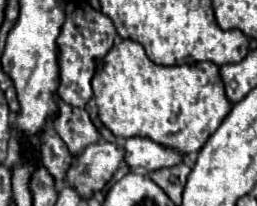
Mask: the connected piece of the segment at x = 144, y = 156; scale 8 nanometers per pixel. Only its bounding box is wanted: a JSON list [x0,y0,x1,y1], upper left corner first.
[124,137,182,173]

